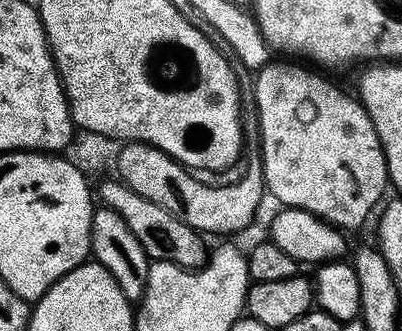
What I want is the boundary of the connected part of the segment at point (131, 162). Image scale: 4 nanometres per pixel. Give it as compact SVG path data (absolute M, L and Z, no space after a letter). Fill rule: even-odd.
M258 132L249 134L244 144L248 147L248 167L244 175L240 175L231 185L207 183L167 153L138 142L125 142L117 150L114 167L119 171L119 178L132 187L134 193L159 203L199 233L238 233L249 227L250 220L258 213L258 204L261 203L262 197L264 198L262 140Z

